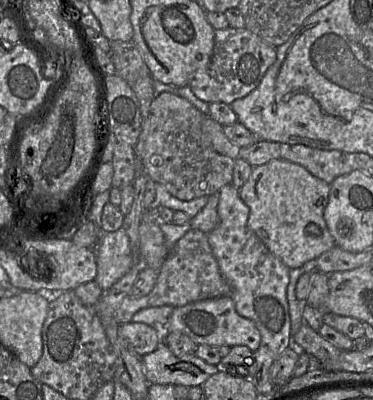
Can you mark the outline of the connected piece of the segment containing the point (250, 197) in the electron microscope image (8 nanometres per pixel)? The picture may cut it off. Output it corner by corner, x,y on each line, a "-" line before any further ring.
274,159
264,165
253,167
249,179
239,189
239,196
249,208
248,228
270,253
288,268
296,269
316,260
321,254
335,246
324,219
329,192
329,183
313,176
301,165
287,160

